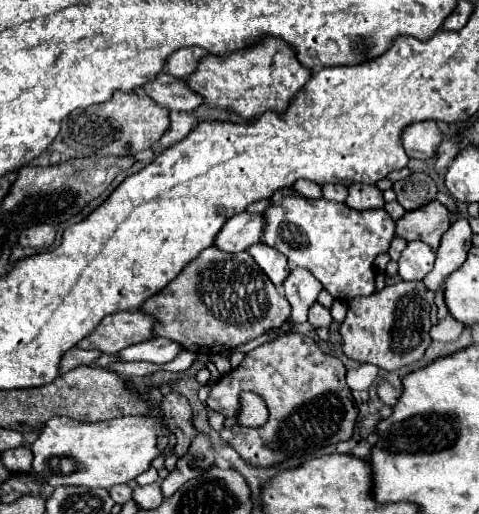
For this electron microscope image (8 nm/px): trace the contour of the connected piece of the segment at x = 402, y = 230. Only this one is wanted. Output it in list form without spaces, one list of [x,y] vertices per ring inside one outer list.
[[[430,201],[422,209],[408,211],[400,219],[396,219],[396,237],[406,241],[424,241],[432,249],[438,249],[442,235],[446,233],[450,223],[450,213],[440,201]]]

